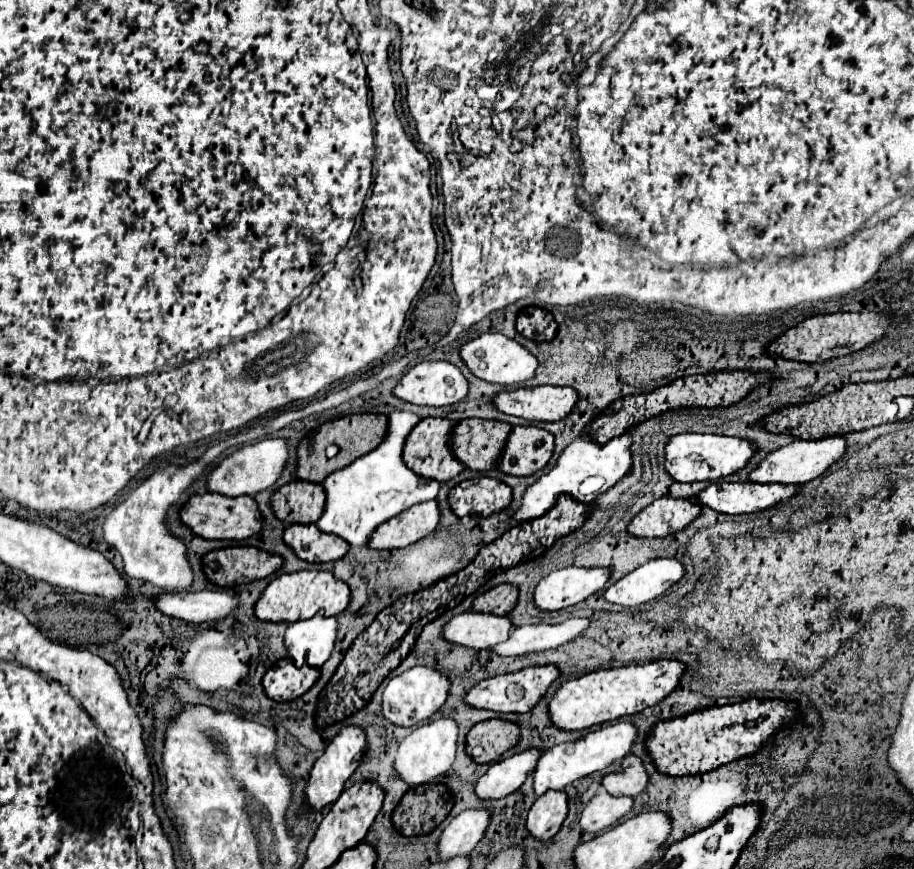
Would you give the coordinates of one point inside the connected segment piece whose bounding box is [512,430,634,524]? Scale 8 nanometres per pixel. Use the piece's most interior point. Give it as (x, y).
(583, 470)

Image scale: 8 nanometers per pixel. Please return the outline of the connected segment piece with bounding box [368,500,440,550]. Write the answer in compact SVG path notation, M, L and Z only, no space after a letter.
M428 500L424 504L412 506L398 514L396 518L378 526L368 538L368 548L384 550L384 548L404 548L412 542L428 536L440 520L440 510L436 500Z

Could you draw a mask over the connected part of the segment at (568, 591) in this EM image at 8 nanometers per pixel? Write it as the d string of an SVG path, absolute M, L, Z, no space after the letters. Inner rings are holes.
M562 568L544 576L534 588L534 606L544 612L574 606L602 590L610 578L608 568Z

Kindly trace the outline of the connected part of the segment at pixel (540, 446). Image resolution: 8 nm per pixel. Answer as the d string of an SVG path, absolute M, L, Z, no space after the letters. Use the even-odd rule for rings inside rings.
M514 426L508 434L498 470L512 476L530 476L542 470L554 450L554 438L536 426Z

